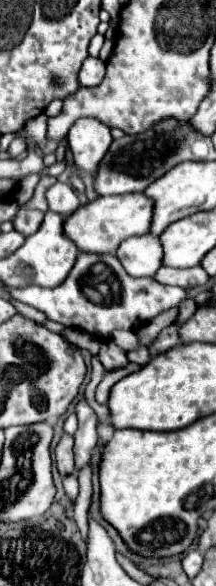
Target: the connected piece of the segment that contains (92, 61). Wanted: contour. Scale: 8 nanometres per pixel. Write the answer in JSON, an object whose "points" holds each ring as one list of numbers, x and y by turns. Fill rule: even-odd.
{"points":[[86,58,80,72,78,72,78,84,82,88,92,88,98,86,104,80,104,72,106,72,106,64,100,58]]}

